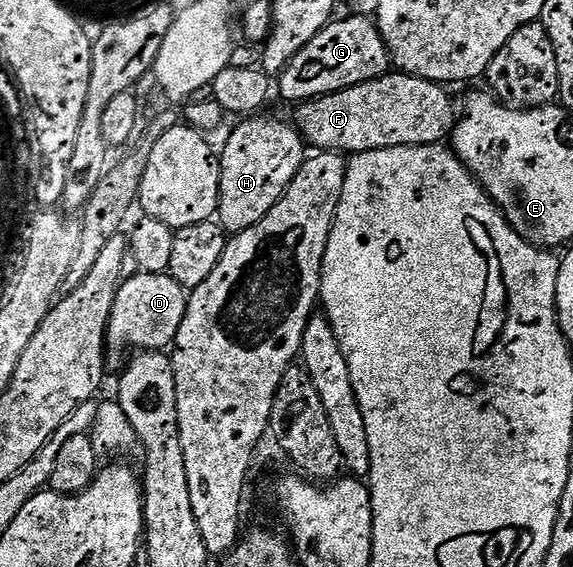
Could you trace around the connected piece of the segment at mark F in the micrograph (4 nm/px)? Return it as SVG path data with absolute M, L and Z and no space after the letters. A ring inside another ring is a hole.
M386 73L379 79L372 79L354 87L345 87L330 95L320 95L317 99L306 99L300 104L295 118L295 126L310 148L340 153L360 153L384 147L428 147L442 142L455 126L453 99L446 88L418 75Z

